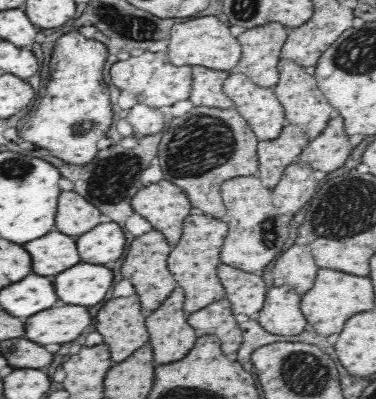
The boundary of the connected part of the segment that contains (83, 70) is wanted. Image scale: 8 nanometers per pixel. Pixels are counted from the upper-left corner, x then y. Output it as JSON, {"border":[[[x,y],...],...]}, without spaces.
{"border":[[[78,32],[65,34],[58,38],[51,57],[51,82],[49,82],[45,96],[41,98],[33,118],[27,122],[27,126],[21,132],[18,132],[20,137],[49,150],[53,156],[61,158],[63,162],[73,165],[91,162],[97,154],[97,142],[101,140],[101,136],[107,136],[107,130],[109,130],[111,118],[113,118],[109,89],[103,81],[103,66],[105,66],[107,53],[105,44],[94,39],[87,39]]]}

